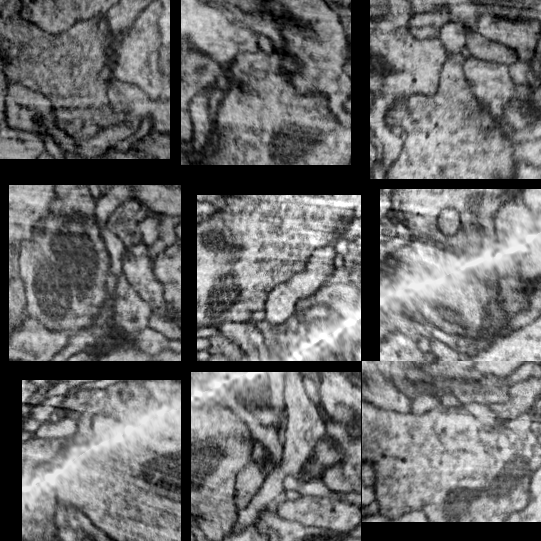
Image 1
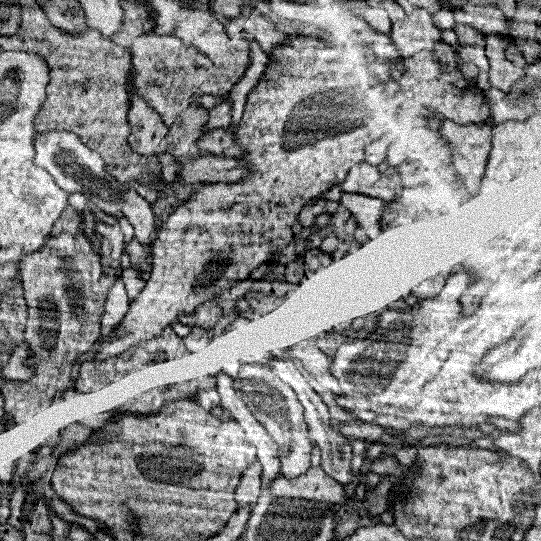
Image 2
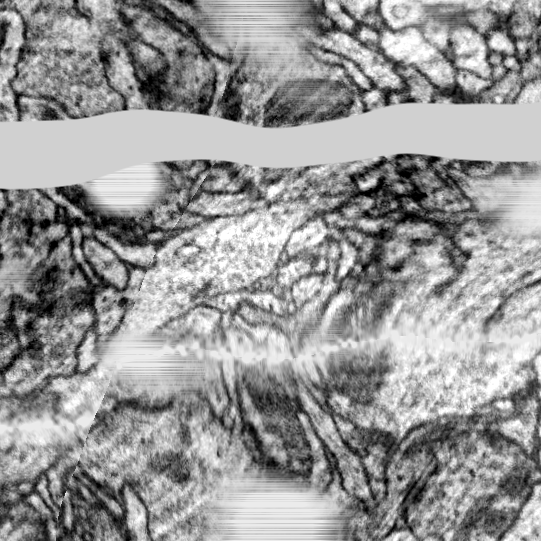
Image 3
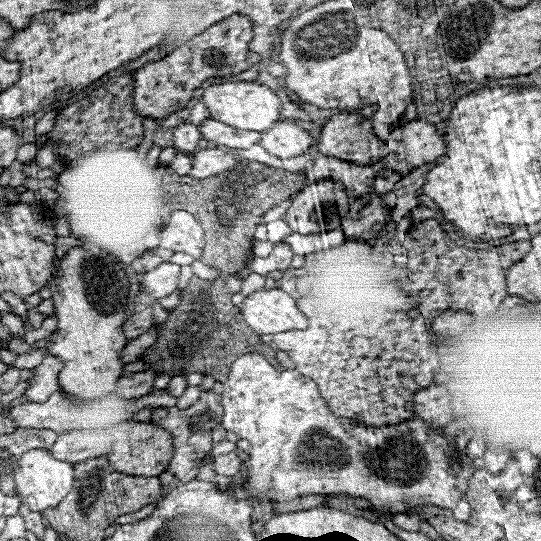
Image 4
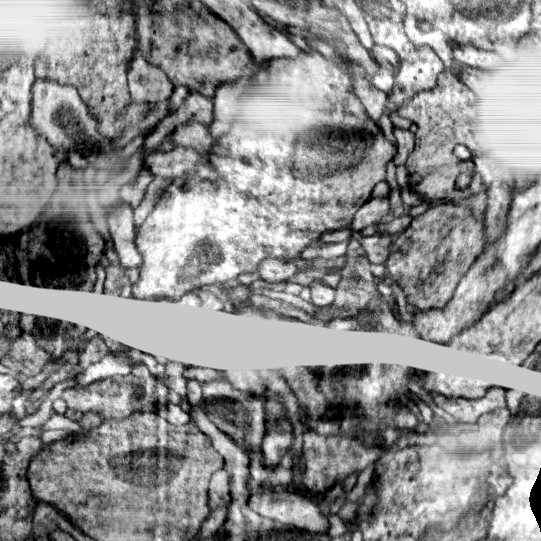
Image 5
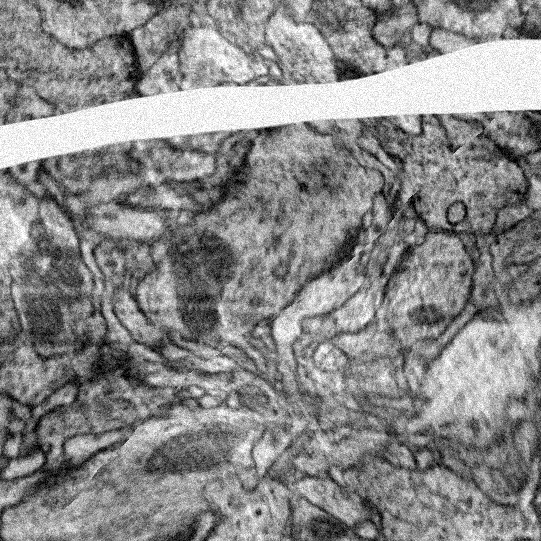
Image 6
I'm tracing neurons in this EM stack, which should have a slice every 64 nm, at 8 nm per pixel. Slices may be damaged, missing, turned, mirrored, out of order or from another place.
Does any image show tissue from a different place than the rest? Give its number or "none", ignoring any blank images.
4

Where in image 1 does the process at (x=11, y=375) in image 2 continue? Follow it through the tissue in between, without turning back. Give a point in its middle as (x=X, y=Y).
(x=35, y=346)

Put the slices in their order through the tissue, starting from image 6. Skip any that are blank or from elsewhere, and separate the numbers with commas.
6, 1, 5, 2, 3

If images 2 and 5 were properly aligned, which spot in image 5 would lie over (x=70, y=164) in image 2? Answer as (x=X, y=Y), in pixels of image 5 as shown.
(x=71, y=125)

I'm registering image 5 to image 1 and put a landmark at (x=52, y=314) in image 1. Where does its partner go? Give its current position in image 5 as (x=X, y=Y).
(x=44, y=323)

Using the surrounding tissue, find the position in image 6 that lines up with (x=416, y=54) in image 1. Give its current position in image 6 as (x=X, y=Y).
(x=382, y=58)

